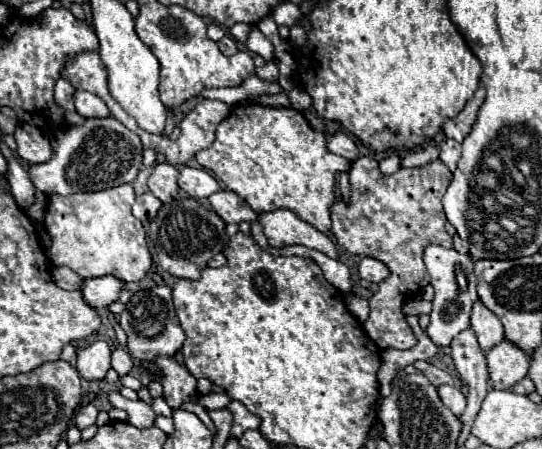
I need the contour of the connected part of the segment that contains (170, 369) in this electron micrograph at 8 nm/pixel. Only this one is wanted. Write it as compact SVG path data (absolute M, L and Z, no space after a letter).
M158 357L154 363L162 371L162 379L154 375L152 379L162 383L166 403L172 409L178 409L184 401L192 401L192 395L196 393L196 379L190 371L184 365L178 365L172 357Z

